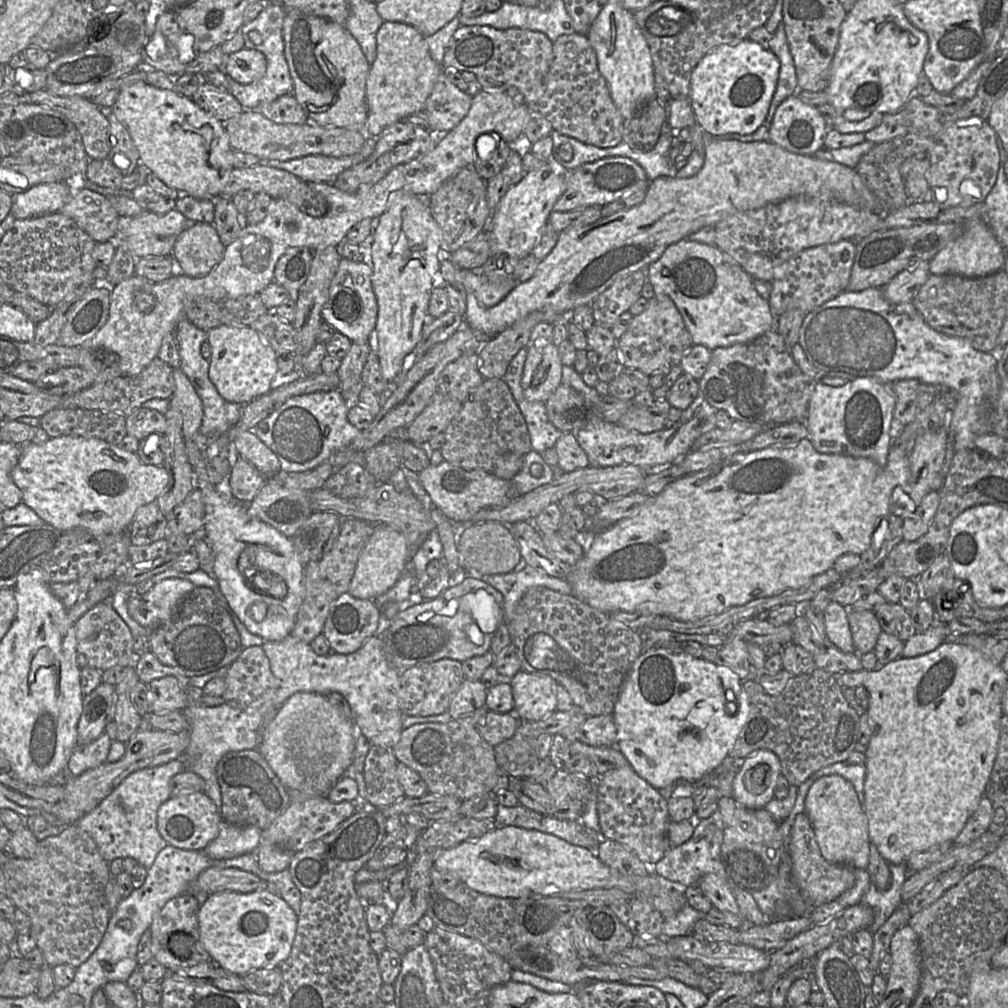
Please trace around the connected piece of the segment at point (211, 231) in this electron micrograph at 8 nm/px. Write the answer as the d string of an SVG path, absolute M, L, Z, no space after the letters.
M191 223L177 238L170 254L175 260L176 273L193 278L203 277L218 265L225 246L212 224Z

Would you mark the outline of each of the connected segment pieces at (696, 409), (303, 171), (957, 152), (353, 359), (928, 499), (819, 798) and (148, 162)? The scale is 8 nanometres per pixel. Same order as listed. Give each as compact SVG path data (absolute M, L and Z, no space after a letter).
M701 393L686 408L680 419L670 428L642 434L629 430L618 423L605 421L597 413L592 413L586 425L574 433L579 445L585 451L590 466L608 467L633 464L643 469L661 465L671 465L690 452L694 441L716 426L717 409L711 406Z
M368 137L363 149L351 156L309 155L287 161L273 160L263 163L290 172L305 182L333 183L343 171L369 158L375 147L376 137Z
M970 117L945 123L933 137L928 150L930 168L927 181L929 199L940 207L969 206L985 200L996 182L1000 154L995 140L995 131L980 117Z
M370 341L367 343L353 342L337 370L340 380L338 390L348 409L359 405L359 394L364 386L361 375L370 352Z
M932 490L923 498L915 512L904 520L902 530L904 541L916 541L927 533L938 505L939 492Z
M827 775L817 779L807 793L803 813L807 814L812 824L825 860L849 865L854 869L867 868L870 851L868 819L851 782L840 775Z
M146 81L124 87L112 106L138 149L139 162L178 192L197 199L214 200L228 182L232 147L224 123L201 109L190 97L156 88Z

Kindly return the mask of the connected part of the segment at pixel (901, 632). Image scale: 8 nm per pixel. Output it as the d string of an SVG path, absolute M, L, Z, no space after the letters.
M886 602L875 615L883 631L903 642L917 633L909 612L899 603Z

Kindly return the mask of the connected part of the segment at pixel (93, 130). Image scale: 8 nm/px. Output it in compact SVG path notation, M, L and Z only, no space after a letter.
M45 89L32 92L30 96L32 104L59 111L75 125L90 160L108 158L111 149L109 120L90 99L56 96Z

